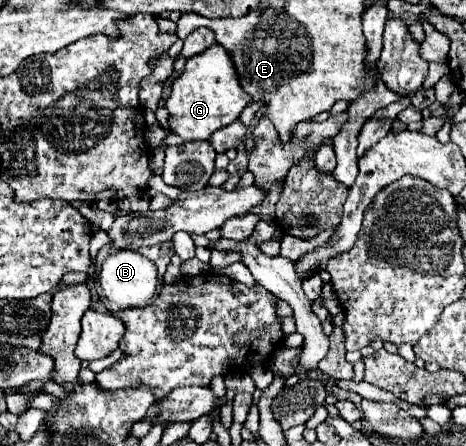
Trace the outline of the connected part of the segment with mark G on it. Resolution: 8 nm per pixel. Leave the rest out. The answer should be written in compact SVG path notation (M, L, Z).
M214 44L210 50L188 58L184 74L172 84L172 94L166 100L166 110L170 112L168 126L184 142L208 140L218 128L238 120L240 112L248 104L250 96L246 96L246 92L240 88L228 52L220 44Z

